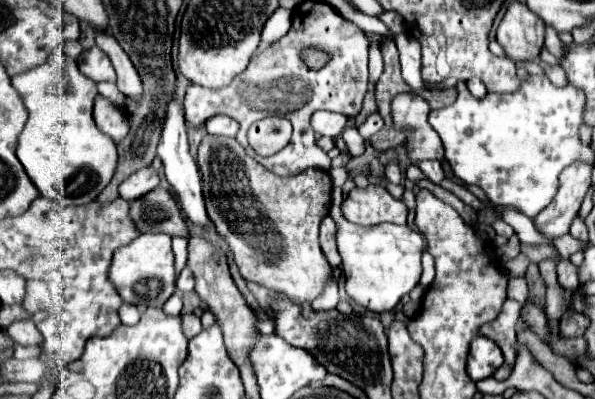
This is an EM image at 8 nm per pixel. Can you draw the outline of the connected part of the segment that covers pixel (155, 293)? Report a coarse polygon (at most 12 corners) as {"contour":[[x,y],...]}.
{"contour":[[164,233],[116,249],[108,279],[126,303],[162,307],[174,293]]}

